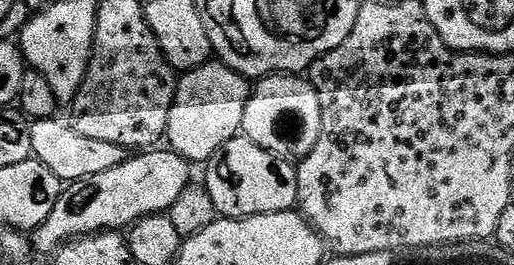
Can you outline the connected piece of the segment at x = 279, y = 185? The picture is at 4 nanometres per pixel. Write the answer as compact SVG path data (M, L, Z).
M239 134L224 142L220 150L205 165L204 183L212 202L216 202L219 217L227 220L243 220L260 214L276 214L291 211L298 202L298 169L285 156L277 156L264 146L247 140Z

